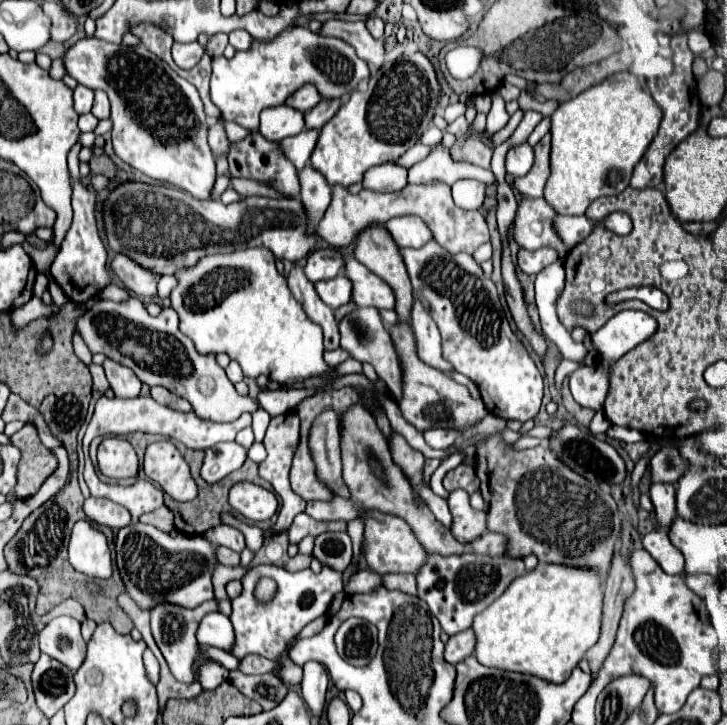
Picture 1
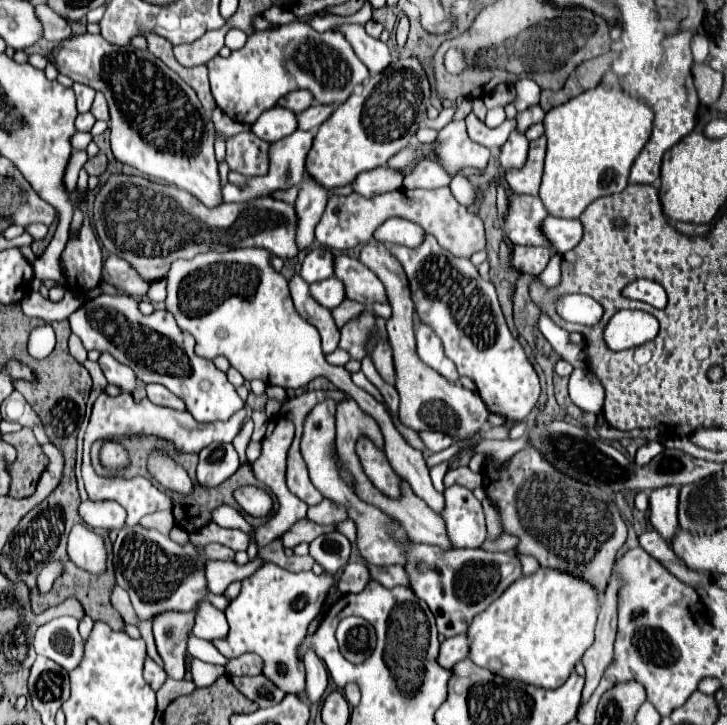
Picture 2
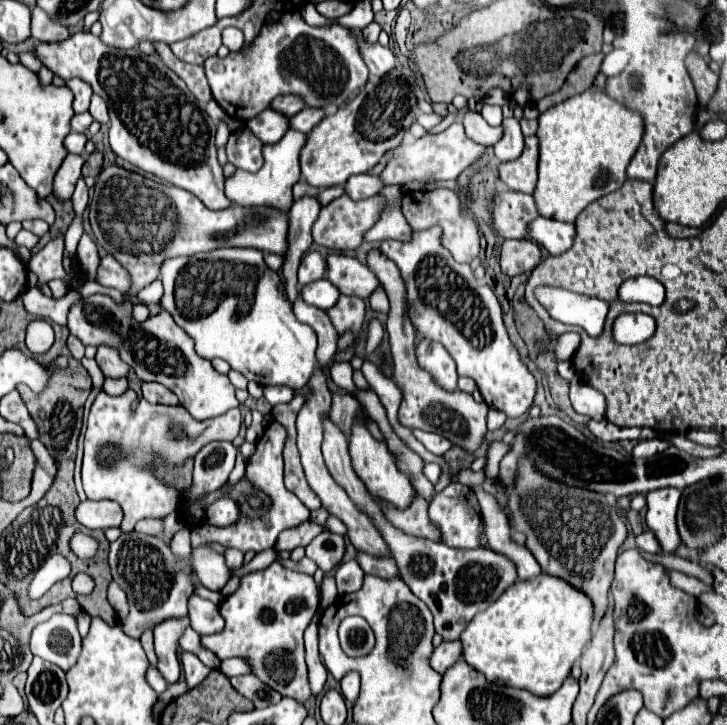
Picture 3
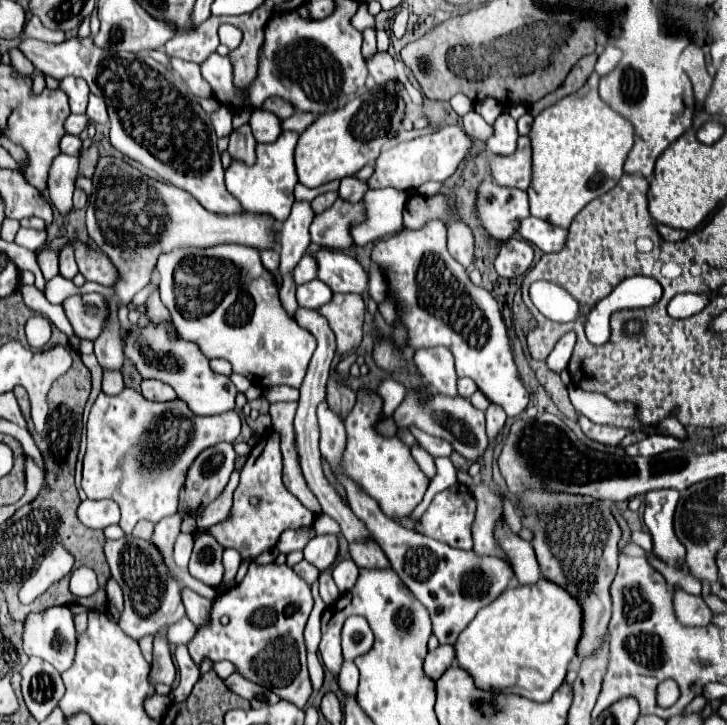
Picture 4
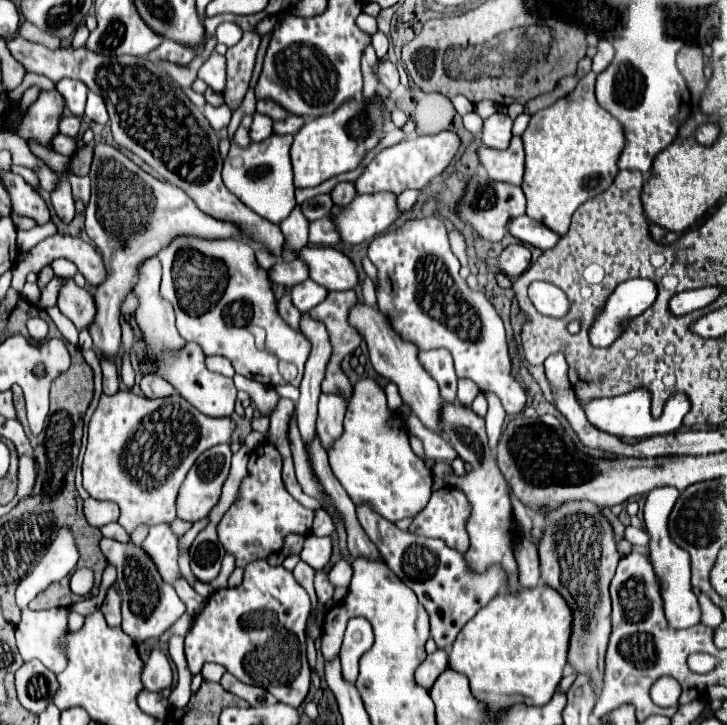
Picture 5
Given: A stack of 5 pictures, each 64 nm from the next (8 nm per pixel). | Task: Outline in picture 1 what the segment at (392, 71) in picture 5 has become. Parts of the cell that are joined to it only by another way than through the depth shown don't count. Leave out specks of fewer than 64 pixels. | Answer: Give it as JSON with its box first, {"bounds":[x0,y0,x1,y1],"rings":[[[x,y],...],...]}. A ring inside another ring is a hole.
{"bounds":[324,20,384,70],"rings":[[[328,20],[324,22],[324,36],[336,36],[348,42],[356,54],[368,62],[370,68],[378,70],[384,64],[384,42],[370,36],[364,22],[344,22],[344,20]]]}

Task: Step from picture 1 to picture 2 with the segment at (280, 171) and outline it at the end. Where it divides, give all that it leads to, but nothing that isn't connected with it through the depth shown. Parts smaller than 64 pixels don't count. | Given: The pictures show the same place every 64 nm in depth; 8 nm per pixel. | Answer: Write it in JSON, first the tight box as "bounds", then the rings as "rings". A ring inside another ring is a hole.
{"bounds":[226,130,268,176],"rings":[[[244,130],[226,142],[226,162],[230,170],[244,176],[262,176],[268,172],[268,142],[260,140],[254,132]]]}

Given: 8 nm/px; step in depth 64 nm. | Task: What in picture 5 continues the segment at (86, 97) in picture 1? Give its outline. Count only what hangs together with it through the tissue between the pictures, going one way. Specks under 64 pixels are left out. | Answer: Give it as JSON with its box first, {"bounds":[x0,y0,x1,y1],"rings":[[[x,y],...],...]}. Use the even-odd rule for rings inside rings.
{"bounds":[56,78,88,116],"rings":[[[64,78],[56,84],[56,90],[62,94],[66,106],[70,108],[70,112],[74,116],[82,116],[84,114],[84,104],[86,104],[86,94],[88,88],[80,82],[80,80],[72,80],[72,78]]]}

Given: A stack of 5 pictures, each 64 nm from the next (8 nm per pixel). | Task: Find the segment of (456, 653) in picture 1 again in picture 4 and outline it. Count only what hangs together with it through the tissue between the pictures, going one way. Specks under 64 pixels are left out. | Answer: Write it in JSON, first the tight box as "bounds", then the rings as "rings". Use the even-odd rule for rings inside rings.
{"bounds":[424,646,454,680],"rings":[[[438,646],[436,650],[428,652],[424,660],[424,674],[432,680],[438,680],[448,666],[454,664],[454,648],[452,646]]]}

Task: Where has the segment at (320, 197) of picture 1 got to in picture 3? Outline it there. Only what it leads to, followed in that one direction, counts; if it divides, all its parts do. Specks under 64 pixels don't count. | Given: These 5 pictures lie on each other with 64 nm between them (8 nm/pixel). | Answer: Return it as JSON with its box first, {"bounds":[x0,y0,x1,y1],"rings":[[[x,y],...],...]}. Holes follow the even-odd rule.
{"bounds":[282,196,320,304],"rings":[[[304,196],[296,200],[288,212],[288,250],[284,252],[284,264],[282,264],[282,278],[284,278],[284,292],[286,298],[294,304],[298,296],[298,280],[296,270],[300,264],[300,258],[312,244],[312,224],[316,216],[320,214],[318,198]]]}

